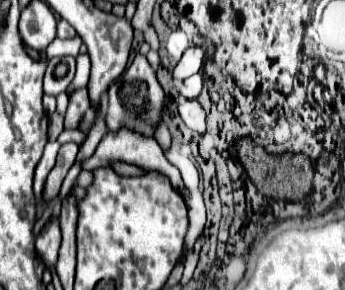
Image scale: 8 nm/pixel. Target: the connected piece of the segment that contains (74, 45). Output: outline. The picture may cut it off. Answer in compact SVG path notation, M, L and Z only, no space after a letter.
M73 37L73 39L55 39L51 43L51 47L47 47L47 57L59 57L59 55L79 55L79 47L81 47L81 39Z

